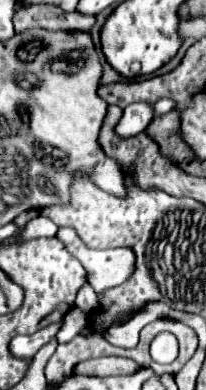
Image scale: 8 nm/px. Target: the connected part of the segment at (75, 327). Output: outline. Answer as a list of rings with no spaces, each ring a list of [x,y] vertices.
[[[71,308],[67,314],[65,314],[65,326],[61,328],[61,332],[57,334],[57,342],[59,344],[65,344],[69,340],[73,340],[79,330],[87,324],[87,318],[85,318],[85,312],[81,308]]]

